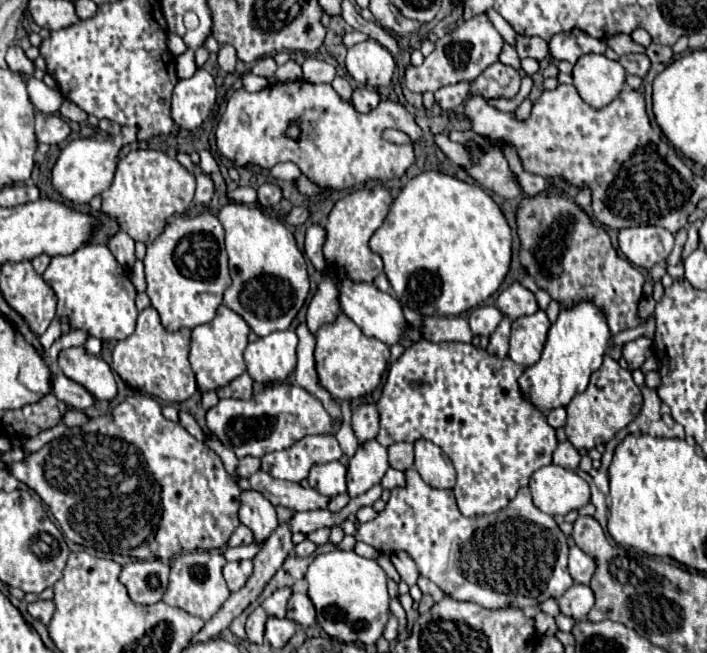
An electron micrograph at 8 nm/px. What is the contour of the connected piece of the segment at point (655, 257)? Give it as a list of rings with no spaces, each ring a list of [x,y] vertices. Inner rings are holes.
[[[628,227],[618,231],[618,247],[636,267],[650,269],[666,261],[674,245],[674,235],[662,227]]]

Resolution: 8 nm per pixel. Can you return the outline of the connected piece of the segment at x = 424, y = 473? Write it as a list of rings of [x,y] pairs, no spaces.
[[[416,441],[414,451],[414,469],[420,473],[424,483],[436,489],[452,489],[456,485],[456,469],[438,445],[430,441]]]

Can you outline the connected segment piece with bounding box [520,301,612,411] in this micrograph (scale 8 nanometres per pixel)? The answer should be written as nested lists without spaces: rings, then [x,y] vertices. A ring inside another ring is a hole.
[[[578,301],[564,307],[548,331],[548,339],[538,363],[526,367],[520,377],[520,389],[528,401],[542,411],[566,407],[570,399],[588,387],[590,375],[600,369],[604,355],[612,351],[612,333],[606,321],[606,313],[592,301]]]

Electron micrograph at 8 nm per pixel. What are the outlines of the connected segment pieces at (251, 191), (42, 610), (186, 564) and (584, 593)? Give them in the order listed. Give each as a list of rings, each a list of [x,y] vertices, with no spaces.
[[[240,186],[227,192],[227,196],[234,202],[252,204],[257,202],[257,191],[251,186]]]
[[[36,601],[36,603],[28,605],[28,613],[34,619],[40,619],[44,625],[48,625],[52,621],[54,611],[56,611],[56,605],[52,601]]]
[[[194,551],[194,553],[184,553],[176,557],[170,565],[170,579],[168,579],[170,583],[162,601],[170,607],[184,609],[190,615],[210,621],[218,613],[218,609],[224,605],[224,601],[230,597],[230,591],[222,577],[224,565],[226,565],[226,559],[218,551]]]
[[[574,583],[572,589],[568,589],[560,599],[558,599],[560,611],[568,617],[574,617],[576,621],[584,619],[586,613],[592,609],[594,605],[594,591],[590,589],[590,585],[582,585],[582,583]]]

